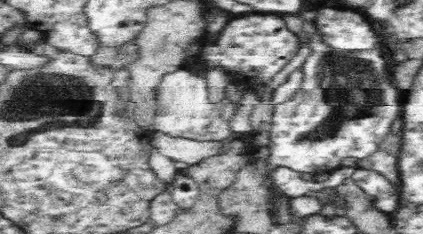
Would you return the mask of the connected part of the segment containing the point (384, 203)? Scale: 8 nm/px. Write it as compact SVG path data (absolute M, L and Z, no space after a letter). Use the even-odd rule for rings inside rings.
M356 168L350 181L364 191L376 209L392 213L398 207L398 189L384 175L373 170Z

